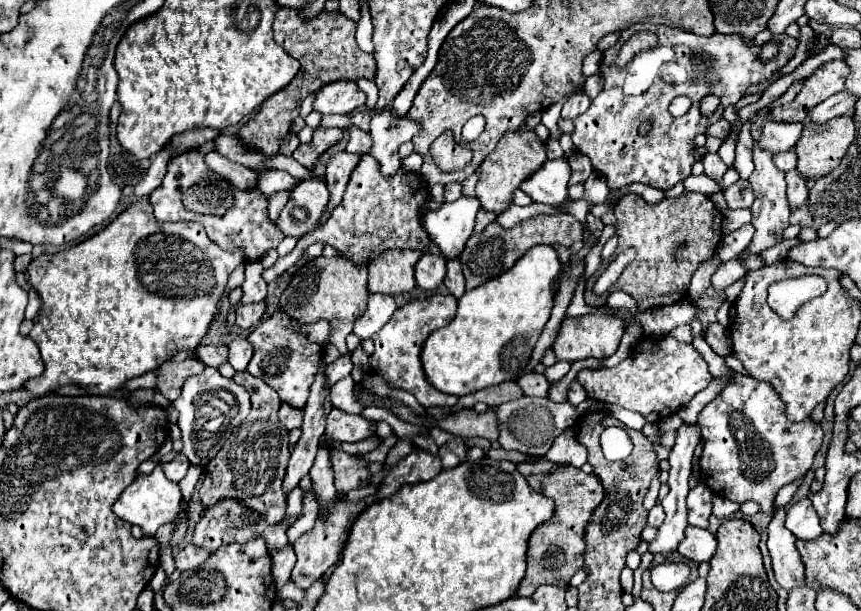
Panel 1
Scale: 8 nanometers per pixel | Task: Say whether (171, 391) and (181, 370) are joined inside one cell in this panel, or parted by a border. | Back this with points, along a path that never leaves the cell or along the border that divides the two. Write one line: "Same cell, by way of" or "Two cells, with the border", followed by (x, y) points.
Same cell, by way of (169, 392)

